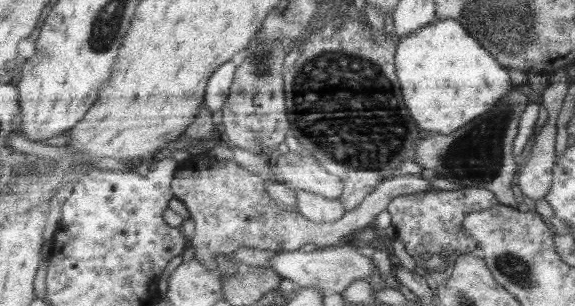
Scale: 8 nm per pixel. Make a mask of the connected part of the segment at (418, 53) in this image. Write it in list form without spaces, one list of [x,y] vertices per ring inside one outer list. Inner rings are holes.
[[[436,19],[427,27],[399,39],[394,64],[397,67],[403,99],[417,127],[441,135],[449,135],[457,131],[457,127],[463,127],[471,119],[484,115],[485,111],[491,110],[499,99],[505,97],[514,87],[507,70],[501,67],[501,64],[497,63],[456,19]]]

